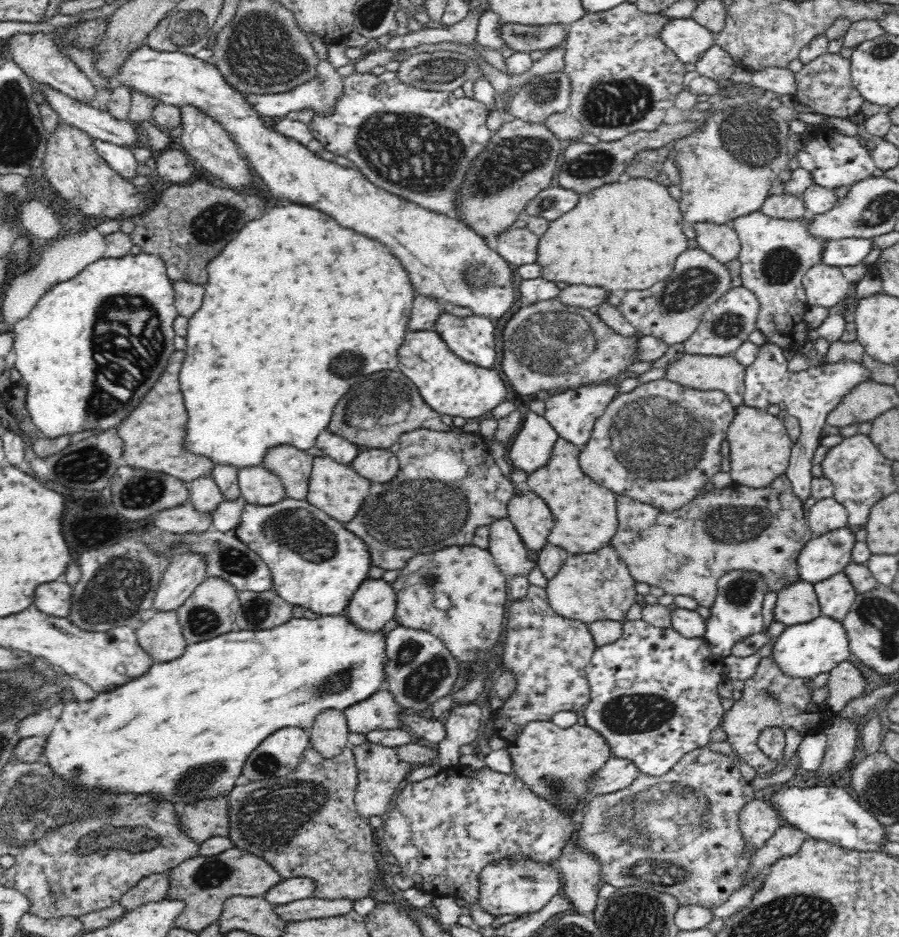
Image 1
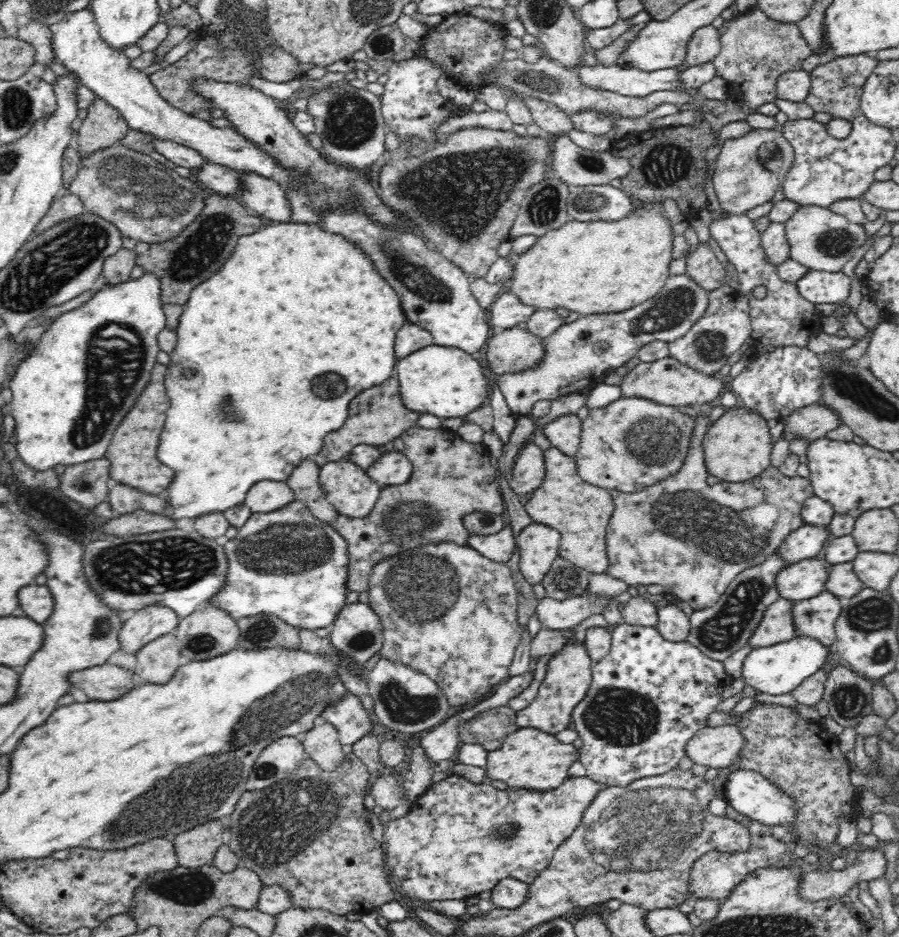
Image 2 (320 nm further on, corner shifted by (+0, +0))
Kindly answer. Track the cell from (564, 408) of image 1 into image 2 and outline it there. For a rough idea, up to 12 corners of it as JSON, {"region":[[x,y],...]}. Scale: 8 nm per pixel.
{"region":[[577,415],[545,425],[543,434],[566,456],[574,457],[581,441]]}

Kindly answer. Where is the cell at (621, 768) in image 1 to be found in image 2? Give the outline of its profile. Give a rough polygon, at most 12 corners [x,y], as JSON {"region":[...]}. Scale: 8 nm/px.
{"region":[[450,775],[385,827],[408,896],[534,882],[605,786]]}

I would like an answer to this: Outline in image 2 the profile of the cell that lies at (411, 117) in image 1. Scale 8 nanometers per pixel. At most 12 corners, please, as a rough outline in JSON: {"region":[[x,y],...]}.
{"region":[[417,55],[390,66],[381,99],[402,142],[434,143],[459,112],[440,95],[437,64]]}

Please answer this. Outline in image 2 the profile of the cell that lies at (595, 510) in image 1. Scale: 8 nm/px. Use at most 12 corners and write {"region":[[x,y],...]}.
{"region":[[544,451],[544,480],[523,505],[562,534],[561,558],[589,574],[610,562],[610,492]]}

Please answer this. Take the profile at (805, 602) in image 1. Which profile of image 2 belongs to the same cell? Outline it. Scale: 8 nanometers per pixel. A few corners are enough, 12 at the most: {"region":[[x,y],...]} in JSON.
{"region":[[778,599],[752,632],[752,649],[796,637],[794,602]]}

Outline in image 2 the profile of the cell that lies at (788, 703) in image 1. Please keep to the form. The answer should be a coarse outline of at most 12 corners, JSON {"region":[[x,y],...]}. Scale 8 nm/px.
{"region":[[734,724],[704,727],[684,756],[707,768],[738,763],[744,746]]}

